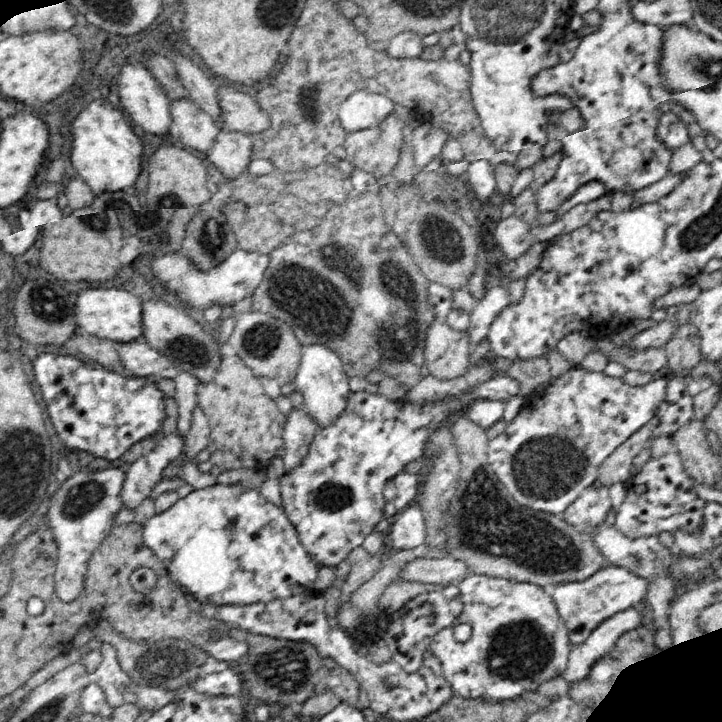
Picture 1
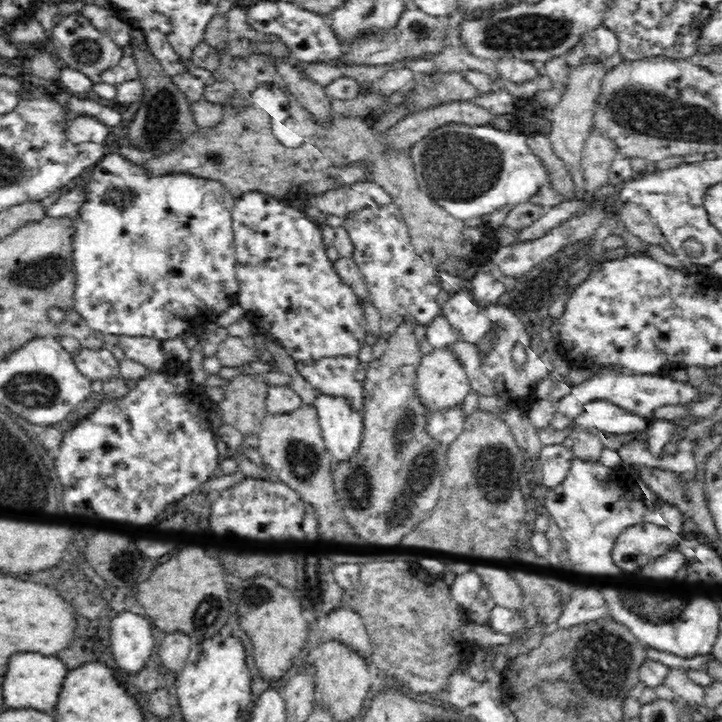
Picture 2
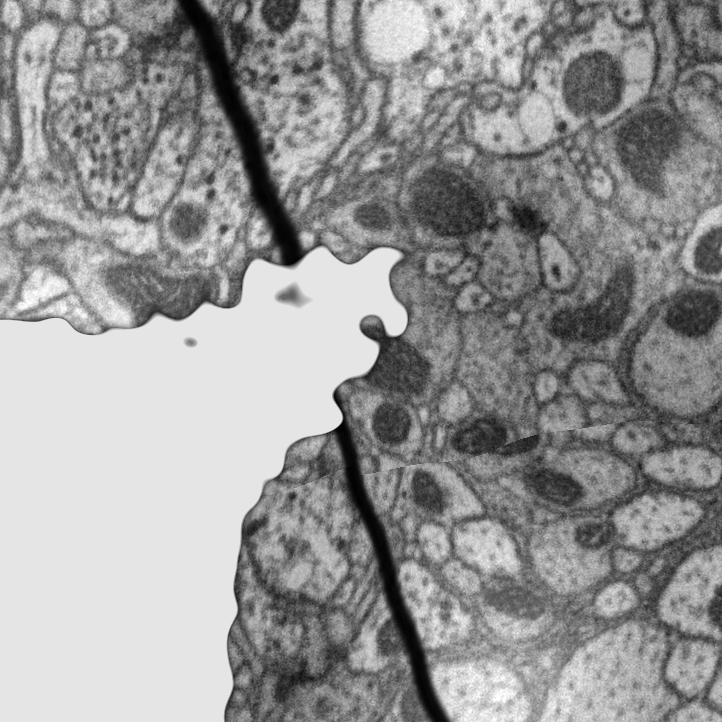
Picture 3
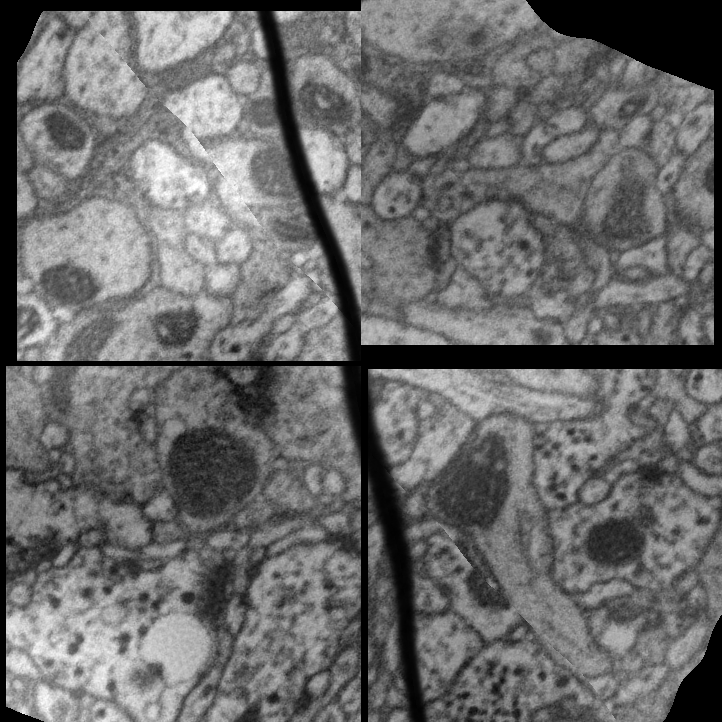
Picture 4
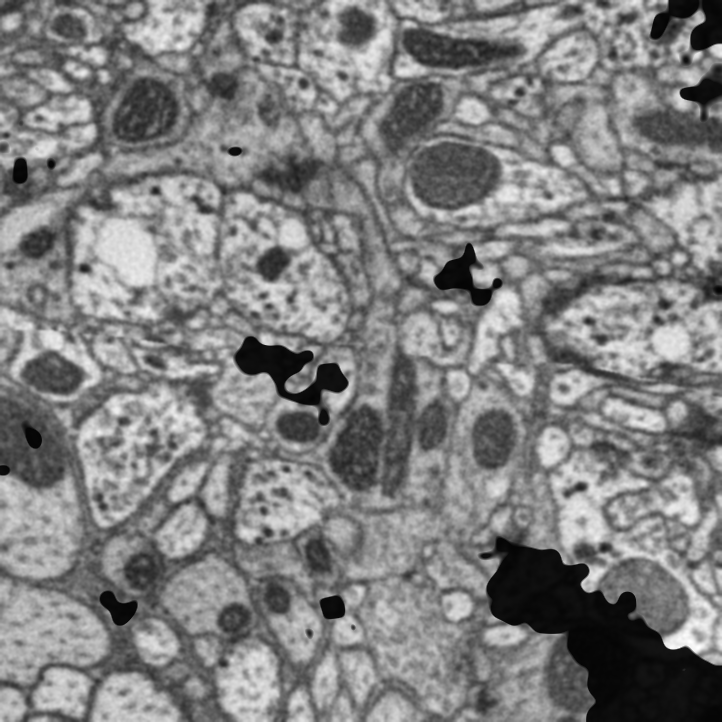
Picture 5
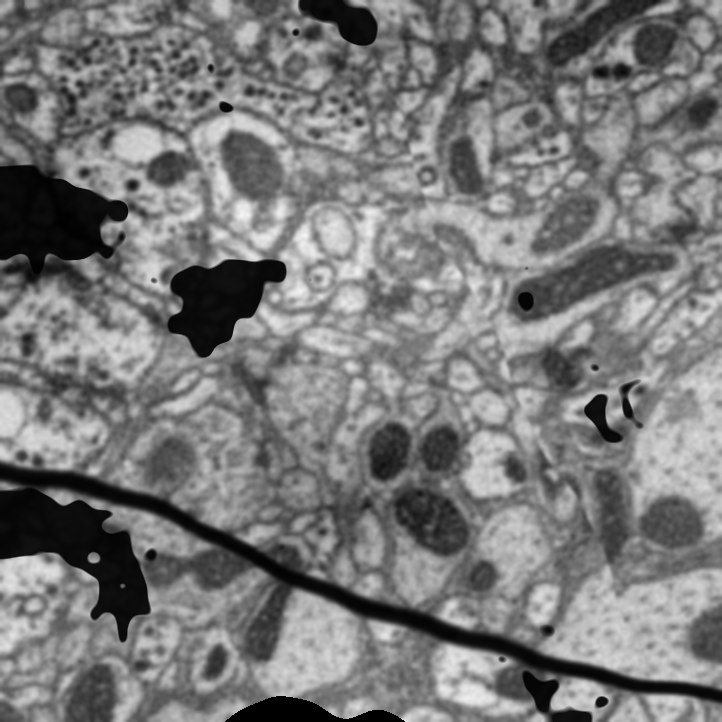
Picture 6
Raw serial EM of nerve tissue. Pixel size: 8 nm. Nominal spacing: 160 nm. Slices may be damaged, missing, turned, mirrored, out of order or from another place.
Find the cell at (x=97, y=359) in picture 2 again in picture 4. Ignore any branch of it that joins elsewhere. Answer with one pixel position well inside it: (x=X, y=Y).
(x=396, y=197)

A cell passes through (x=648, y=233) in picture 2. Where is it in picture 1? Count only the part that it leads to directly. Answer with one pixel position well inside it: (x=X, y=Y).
(x=683, y=349)

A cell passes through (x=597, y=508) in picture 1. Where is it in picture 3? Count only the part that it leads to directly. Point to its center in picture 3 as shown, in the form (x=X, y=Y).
(x=165, y=169)

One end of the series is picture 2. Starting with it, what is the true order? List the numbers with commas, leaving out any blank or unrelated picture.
2, 5, 1, 3, 4, 6

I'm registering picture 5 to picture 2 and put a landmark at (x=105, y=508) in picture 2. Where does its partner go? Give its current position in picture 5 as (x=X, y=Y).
(x=114, y=484)

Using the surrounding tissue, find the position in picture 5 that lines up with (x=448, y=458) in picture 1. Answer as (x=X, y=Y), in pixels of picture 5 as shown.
(x=381, y=233)

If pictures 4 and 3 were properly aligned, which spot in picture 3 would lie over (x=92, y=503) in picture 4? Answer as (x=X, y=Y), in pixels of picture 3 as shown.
(x=531, y=120)

